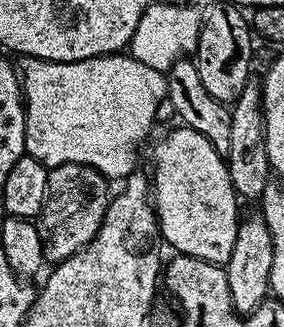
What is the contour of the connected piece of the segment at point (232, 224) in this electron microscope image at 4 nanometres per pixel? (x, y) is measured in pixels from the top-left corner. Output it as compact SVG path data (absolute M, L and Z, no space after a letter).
M183 125L177 128L177 131L162 136L152 147L150 187L154 192L156 220L160 223L163 242L167 246L169 243L173 247L171 250L181 255L226 265L230 261L230 253L234 253L234 241L240 224L238 214L236 215L238 196L230 181L228 164L225 156L220 155L202 133Z

